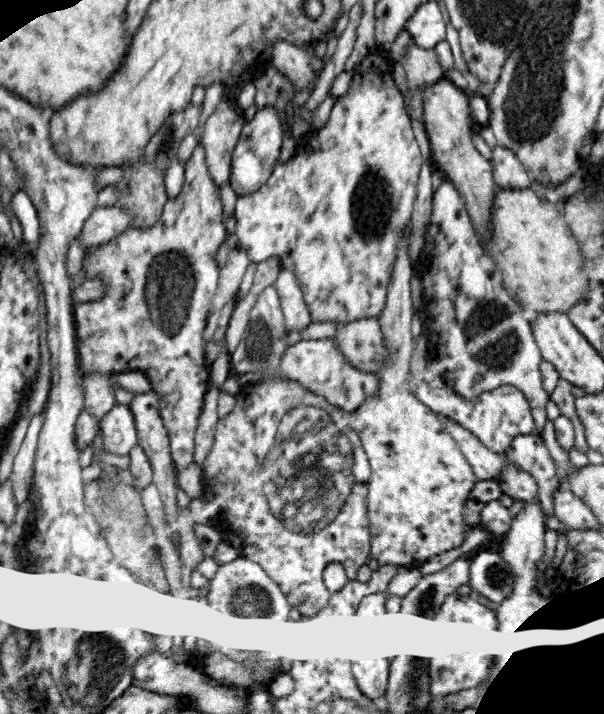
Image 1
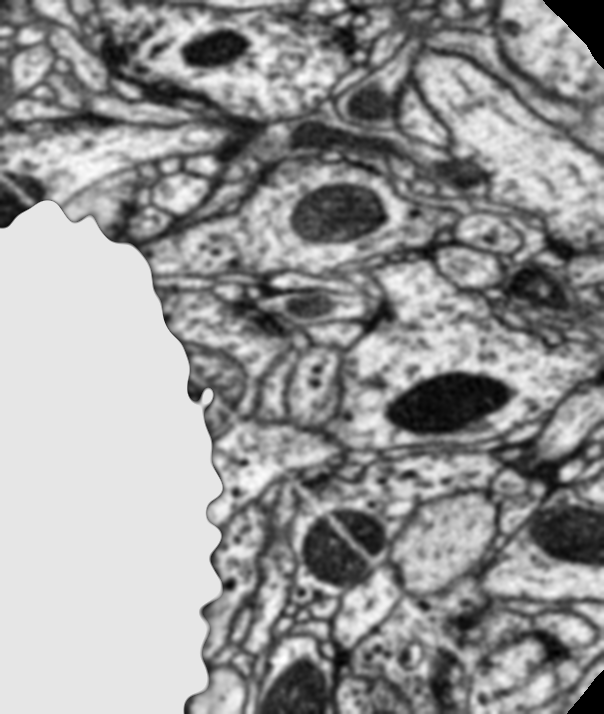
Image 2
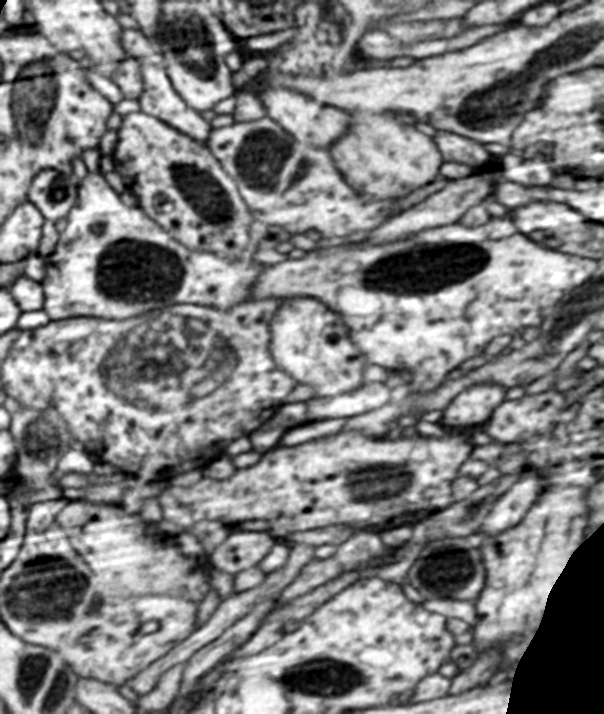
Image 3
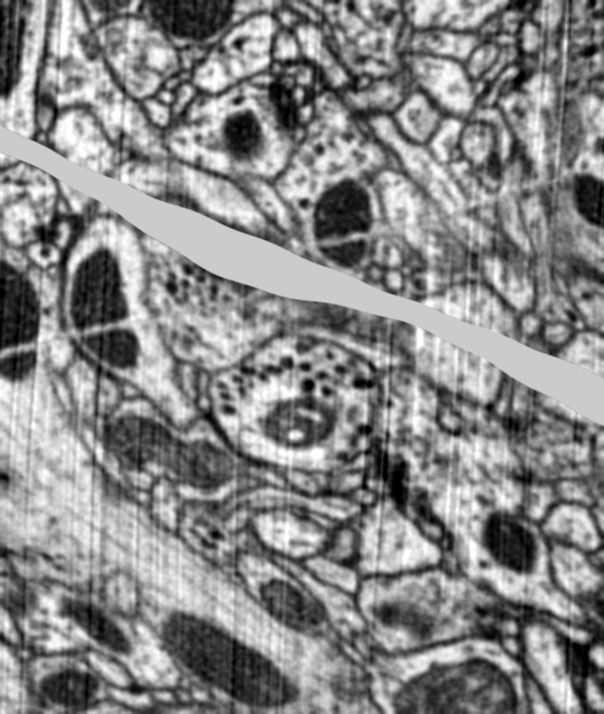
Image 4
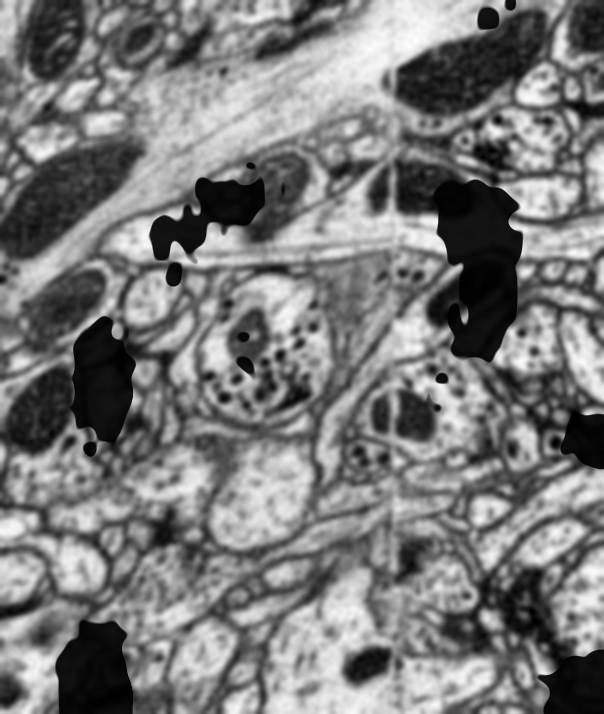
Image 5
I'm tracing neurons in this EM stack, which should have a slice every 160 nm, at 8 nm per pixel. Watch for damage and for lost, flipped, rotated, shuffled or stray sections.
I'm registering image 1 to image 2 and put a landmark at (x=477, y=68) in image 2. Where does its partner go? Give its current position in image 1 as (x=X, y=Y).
(x=55, y=111)

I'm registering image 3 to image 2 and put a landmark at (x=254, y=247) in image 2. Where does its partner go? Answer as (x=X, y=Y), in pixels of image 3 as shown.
(x=290, y=477)

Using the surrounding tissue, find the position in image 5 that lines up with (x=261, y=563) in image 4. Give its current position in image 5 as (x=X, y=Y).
(x=127, y=277)

